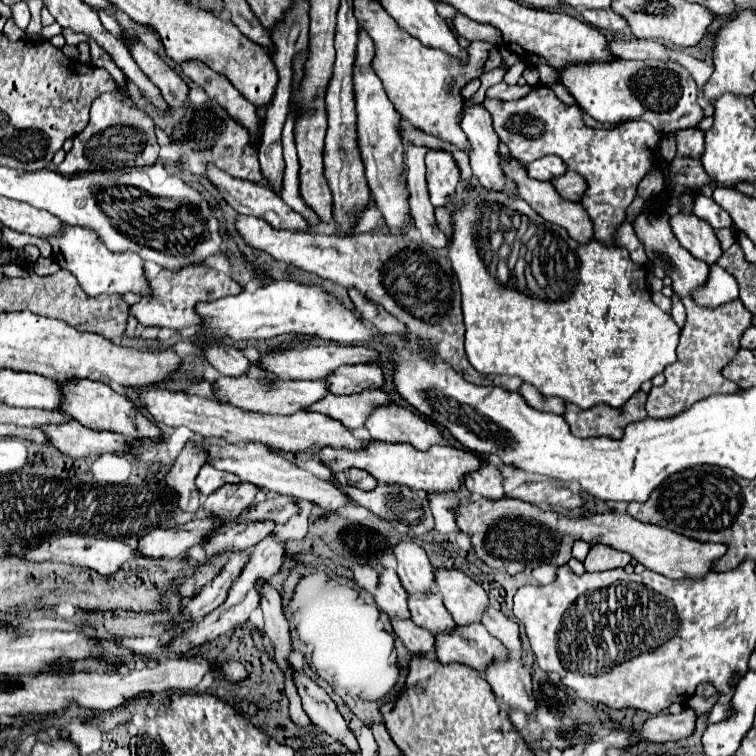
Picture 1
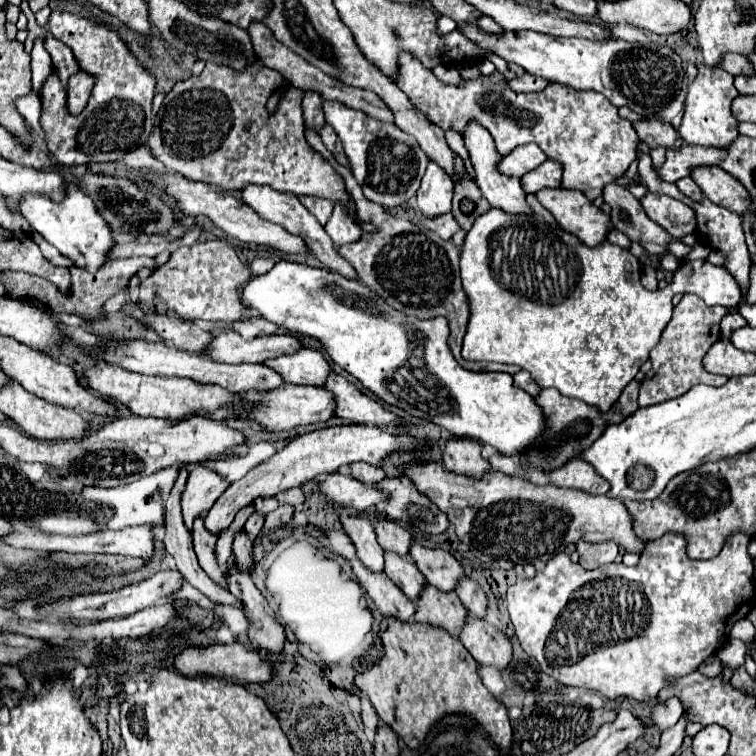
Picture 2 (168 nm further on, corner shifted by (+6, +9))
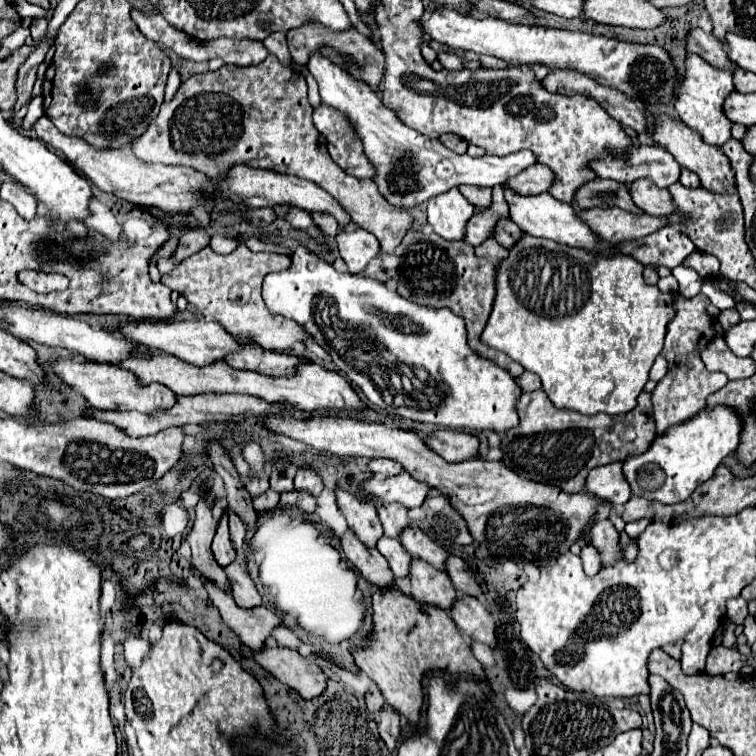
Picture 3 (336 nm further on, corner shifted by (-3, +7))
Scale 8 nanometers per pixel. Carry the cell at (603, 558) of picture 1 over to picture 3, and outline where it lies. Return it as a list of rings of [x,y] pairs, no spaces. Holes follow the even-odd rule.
[[[609,519],[595,521],[595,525],[591,527],[591,541],[587,541],[587,545],[595,547],[599,551],[601,567],[615,565],[615,561],[619,561],[619,557],[621,557],[619,533]]]

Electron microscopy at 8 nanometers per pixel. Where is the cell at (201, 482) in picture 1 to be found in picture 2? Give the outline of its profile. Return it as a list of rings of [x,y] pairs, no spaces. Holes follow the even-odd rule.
[[[196,465],[196,469],[188,475],[188,483],[182,495],[182,515],[190,531],[194,519],[204,517],[226,487],[228,483],[216,471],[204,465]]]

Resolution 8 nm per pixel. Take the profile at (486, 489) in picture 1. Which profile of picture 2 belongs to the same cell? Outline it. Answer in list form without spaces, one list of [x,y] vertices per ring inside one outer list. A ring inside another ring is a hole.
[[[448,439],[442,453],[444,467],[460,475],[484,475],[490,469],[490,465],[482,459],[480,451],[482,447],[474,439]]]

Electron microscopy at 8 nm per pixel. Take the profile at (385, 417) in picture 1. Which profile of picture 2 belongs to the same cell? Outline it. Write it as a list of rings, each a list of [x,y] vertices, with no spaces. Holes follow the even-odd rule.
[[[338,373],[328,375],[324,389],[334,395],[334,415],[336,417],[350,419],[350,421],[362,423],[362,425],[376,425],[376,427],[392,425],[392,423],[400,421],[394,413],[384,411],[378,401],[360,393],[356,389],[356,385],[348,383]]]

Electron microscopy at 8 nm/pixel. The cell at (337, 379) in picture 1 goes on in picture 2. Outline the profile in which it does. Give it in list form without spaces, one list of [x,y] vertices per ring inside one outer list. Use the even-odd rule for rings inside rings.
[[[300,347],[292,355],[280,355],[276,359],[268,359],[264,361],[264,365],[280,373],[282,379],[292,385],[322,387],[322,383],[326,383],[326,375],[330,373],[330,365],[324,359],[324,355],[304,347]]]

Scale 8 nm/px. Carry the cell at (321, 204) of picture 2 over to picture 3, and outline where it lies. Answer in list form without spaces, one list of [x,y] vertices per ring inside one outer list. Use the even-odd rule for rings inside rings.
[[[313,213],[313,221],[323,229],[323,233],[327,233],[329,237],[335,237],[339,231],[339,225],[335,221],[335,217],[331,217],[329,213]]]

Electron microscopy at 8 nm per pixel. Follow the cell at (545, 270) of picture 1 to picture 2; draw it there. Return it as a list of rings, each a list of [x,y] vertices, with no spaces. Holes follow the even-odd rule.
[[[490,209],[474,221],[462,247],[460,269],[462,285],[470,299],[470,321],[462,357],[468,361],[518,365],[528,371],[542,389],[556,387],[564,397],[580,399],[598,407],[602,413],[618,401],[622,389],[634,379],[640,365],[648,361],[648,353],[656,347],[670,321],[674,295],[698,295],[706,305],[722,305],[728,309],[734,309],[742,301],[736,279],[724,267],[716,267],[706,259],[682,263],[668,287],[648,291],[640,283],[642,265],[628,249],[608,241],[598,247],[588,247],[562,229],[552,229],[536,219],[514,219],[514,215],[506,215],[498,209]]]

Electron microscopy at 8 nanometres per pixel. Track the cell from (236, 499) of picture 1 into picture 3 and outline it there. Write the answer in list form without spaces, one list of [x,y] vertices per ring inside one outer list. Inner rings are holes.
[[[237,559],[231,565],[227,565],[227,569],[223,571],[227,573],[227,579],[231,581],[231,597],[235,599],[237,605],[255,607],[261,603],[261,595],[257,593],[255,583],[251,581],[245,567]]]

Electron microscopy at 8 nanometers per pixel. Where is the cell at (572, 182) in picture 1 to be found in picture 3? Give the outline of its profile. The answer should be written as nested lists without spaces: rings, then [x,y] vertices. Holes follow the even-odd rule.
[[[537,163],[525,169],[523,173],[515,175],[513,179],[509,179],[505,185],[509,185],[519,195],[539,195],[539,193],[549,191],[551,181],[555,181],[555,173],[551,173],[547,165]]]

